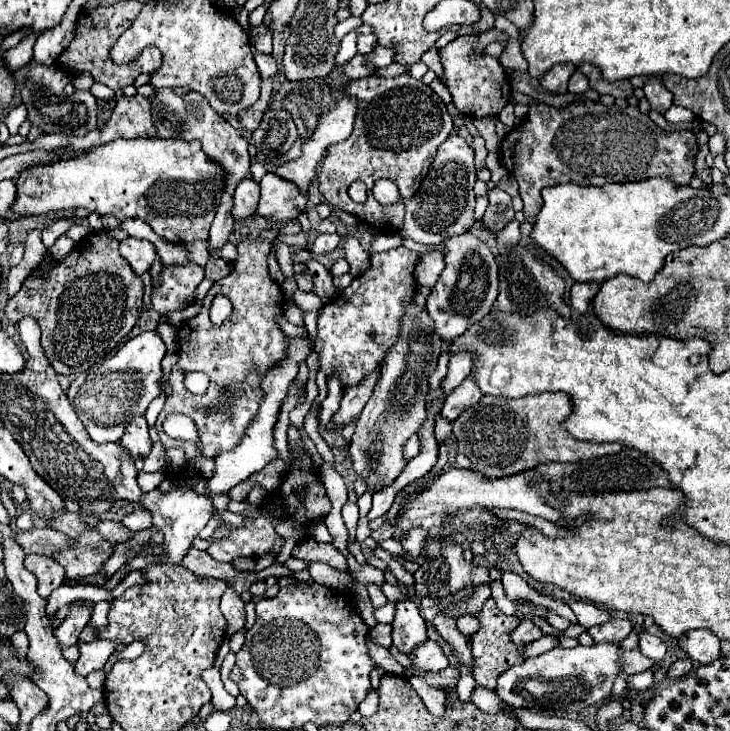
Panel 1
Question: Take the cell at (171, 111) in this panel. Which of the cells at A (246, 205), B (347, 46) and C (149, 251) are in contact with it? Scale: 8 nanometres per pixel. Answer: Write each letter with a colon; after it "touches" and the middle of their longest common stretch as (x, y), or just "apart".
A: touches (232, 197)
B: apart
C: apart

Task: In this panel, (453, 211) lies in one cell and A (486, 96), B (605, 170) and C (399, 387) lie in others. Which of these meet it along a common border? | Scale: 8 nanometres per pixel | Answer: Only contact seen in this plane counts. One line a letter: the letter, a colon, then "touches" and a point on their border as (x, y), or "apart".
A: apart
B: apart
C: apart

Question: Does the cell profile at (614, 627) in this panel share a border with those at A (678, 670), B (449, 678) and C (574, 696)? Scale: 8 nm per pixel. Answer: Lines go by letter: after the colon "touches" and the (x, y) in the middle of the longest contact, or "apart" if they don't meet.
A: apart
B: apart
C: touches (608, 640)

